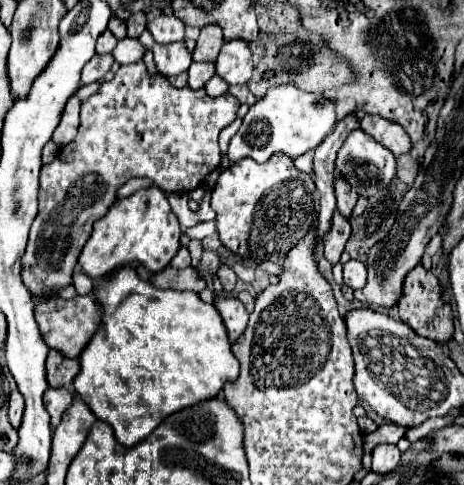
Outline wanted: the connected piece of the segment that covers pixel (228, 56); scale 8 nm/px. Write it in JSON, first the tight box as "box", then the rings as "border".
{"box":[216,39,252,85],"border":[[[242,39],[226,41],[220,49],[220,55],[216,59],[216,73],[228,83],[228,85],[244,85],[252,77],[252,53],[248,49],[248,43]]]}

